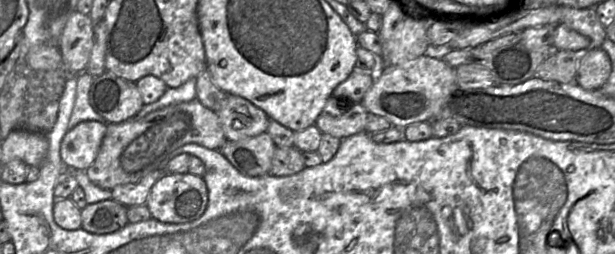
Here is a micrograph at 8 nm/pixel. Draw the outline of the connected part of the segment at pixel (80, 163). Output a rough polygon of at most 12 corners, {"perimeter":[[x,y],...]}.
{"perimeter":[[83,121],[64,135],[66,167],[94,162],[107,124]]}

